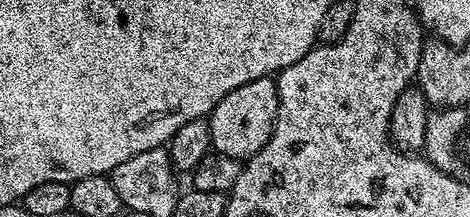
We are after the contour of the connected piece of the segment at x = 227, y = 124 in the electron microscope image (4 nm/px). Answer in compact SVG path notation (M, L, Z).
M266 77L239 85L239 89L227 93L223 101L213 106L208 116L212 150L218 156L228 156L238 161L248 160L249 156L259 153L272 137L273 126L277 124L277 110L280 107L276 78Z

